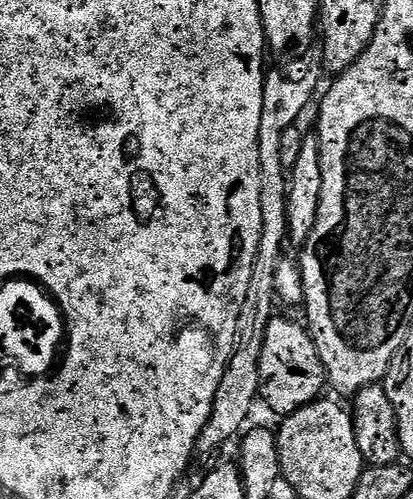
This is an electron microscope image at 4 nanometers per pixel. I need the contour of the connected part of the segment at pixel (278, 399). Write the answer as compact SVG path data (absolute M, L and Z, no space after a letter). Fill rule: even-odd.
M273 318L265 332L260 360L260 392L262 400L279 414L291 414L306 407L326 388L324 361L320 359L311 331L300 324Z

